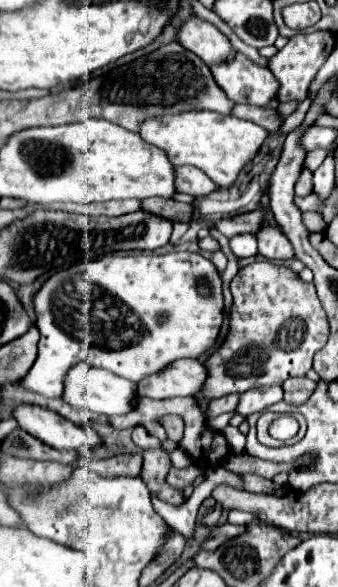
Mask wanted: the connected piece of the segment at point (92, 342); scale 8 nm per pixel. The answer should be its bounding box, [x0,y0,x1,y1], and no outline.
[23,251,223,398]

